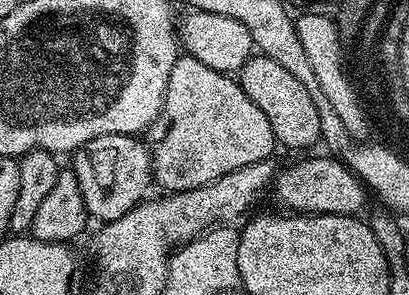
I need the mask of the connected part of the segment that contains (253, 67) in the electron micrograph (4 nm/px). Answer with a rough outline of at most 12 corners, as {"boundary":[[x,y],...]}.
{"boundary":[[270,56],[237,73],[286,148],[321,141],[315,93]]}

